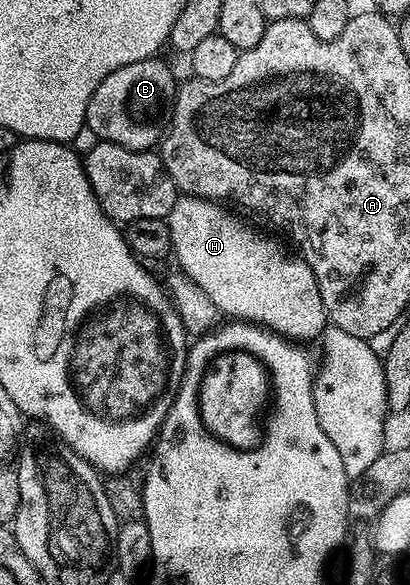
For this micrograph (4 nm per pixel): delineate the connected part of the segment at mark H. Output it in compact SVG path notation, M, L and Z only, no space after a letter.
M178 195L167 217L176 267L206 292L218 313L262 325L286 340L316 341L327 327L327 317L311 266L225 208L216 200Z

